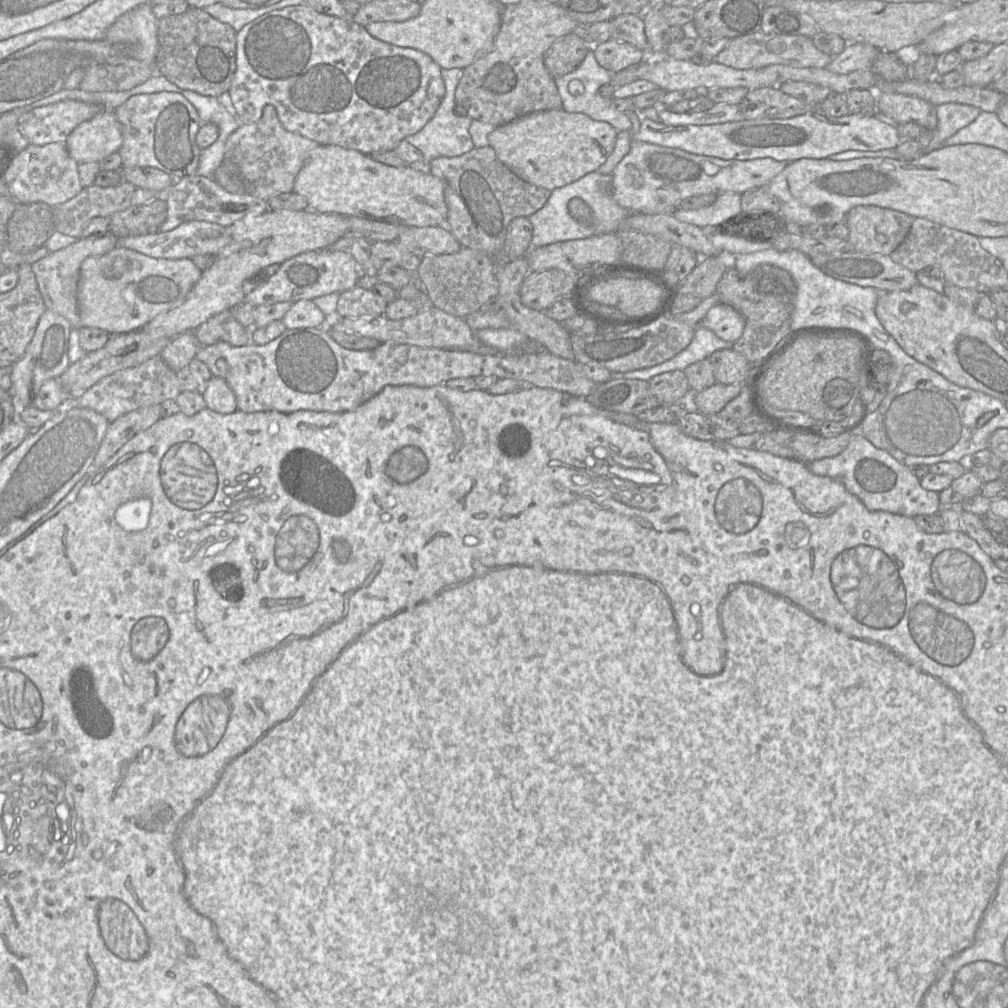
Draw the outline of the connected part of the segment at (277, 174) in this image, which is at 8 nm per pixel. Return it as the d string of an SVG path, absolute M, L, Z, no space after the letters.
M266 105L259 121L239 126L227 138L225 161L236 169L246 193L267 200L276 194L293 192L296 176L310 152L319 145L317 141L286 130L275 107Z

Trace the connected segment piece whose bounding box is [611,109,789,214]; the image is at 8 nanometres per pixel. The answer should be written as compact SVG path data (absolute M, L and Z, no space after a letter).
M637 110L624 112L632 123L631 148L612 173L612 196L621 207L641 214L672 213L686 198L699 194L721 194L746 191L767 186L789 162L770 157L752 160L724 160L696 155L677 148L669 148L639 141L637 134L641 114Z

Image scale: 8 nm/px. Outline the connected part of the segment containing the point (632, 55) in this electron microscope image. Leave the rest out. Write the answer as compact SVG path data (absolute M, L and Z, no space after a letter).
M613 40L591 46L598 64L612 74L640 64L646 53L635 46Z

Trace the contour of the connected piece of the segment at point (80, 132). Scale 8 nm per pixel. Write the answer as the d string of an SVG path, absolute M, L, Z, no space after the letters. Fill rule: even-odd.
M104 109L80 123L65 144L69 155L78 164L99 162L117 152L123 142L122 128L113 110Z

